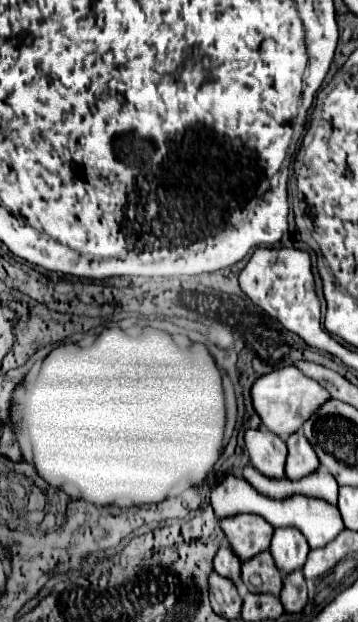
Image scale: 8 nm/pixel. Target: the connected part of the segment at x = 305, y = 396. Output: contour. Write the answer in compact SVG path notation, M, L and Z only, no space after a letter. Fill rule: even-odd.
M296 367L272 371L266 377L260 377L252 387L254 409L258 411L264 427L276 433L280 439L286 439L288 435L296 433L300 425L304 425L304 421L308 421L308 417L312 417L312 413L316 413L320 405L324 405L324 401L330 401L330 393Z

